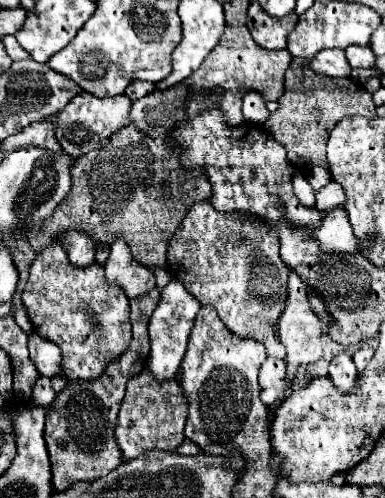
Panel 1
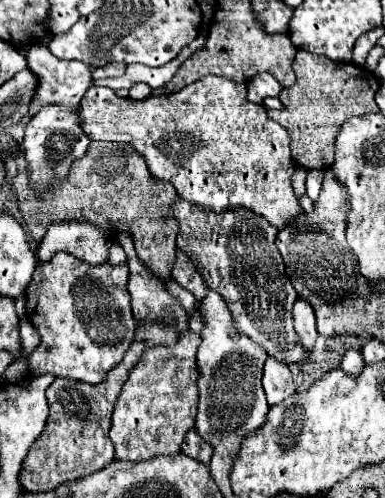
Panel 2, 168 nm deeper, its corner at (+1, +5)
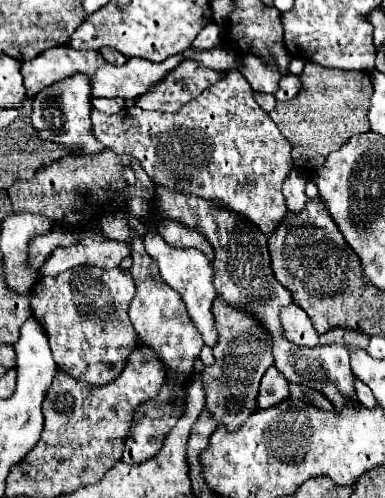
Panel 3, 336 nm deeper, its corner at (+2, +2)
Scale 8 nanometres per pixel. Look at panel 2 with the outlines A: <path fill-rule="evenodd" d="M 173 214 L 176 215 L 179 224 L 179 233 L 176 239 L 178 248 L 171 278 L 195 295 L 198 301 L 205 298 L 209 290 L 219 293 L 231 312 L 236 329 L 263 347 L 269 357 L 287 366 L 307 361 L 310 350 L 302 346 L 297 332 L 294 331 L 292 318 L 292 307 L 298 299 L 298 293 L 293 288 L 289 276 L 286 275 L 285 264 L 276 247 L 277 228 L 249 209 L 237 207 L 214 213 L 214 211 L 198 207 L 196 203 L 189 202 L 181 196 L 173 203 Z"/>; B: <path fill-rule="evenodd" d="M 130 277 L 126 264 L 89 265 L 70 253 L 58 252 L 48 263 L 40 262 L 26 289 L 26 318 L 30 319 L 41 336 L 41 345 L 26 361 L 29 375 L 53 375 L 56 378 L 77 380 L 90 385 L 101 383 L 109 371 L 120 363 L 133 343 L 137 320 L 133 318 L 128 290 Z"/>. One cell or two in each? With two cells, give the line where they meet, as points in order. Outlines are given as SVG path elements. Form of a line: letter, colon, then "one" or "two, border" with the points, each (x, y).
A: two, border (178, 248), (190, 258), (209, 289)
B: one

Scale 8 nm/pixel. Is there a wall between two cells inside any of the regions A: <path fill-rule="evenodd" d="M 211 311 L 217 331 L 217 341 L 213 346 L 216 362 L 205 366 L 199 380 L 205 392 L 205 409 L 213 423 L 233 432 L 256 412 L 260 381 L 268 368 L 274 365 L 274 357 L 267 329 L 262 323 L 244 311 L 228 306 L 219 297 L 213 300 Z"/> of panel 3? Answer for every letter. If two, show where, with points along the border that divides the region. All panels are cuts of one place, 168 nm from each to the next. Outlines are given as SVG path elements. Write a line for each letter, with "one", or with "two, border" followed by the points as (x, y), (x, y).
A: one

